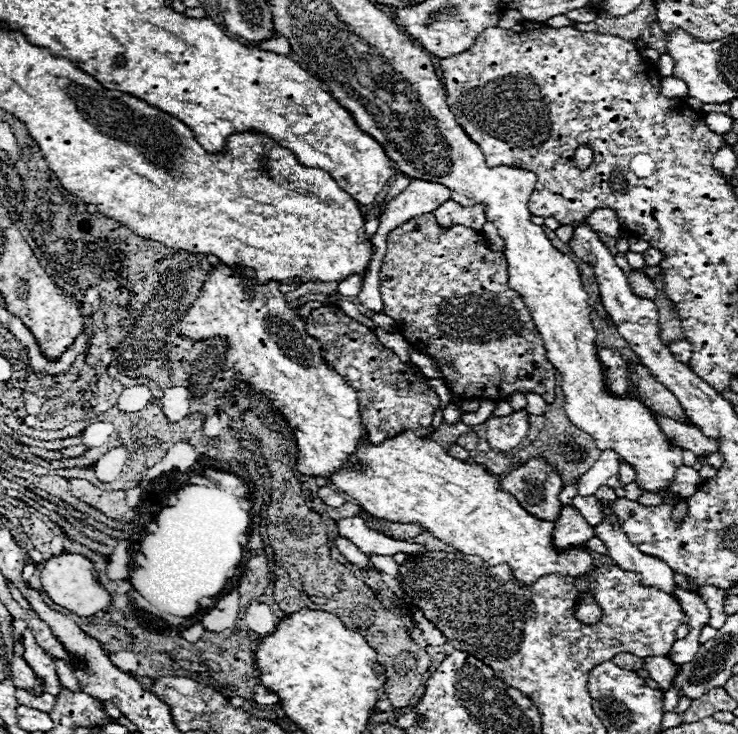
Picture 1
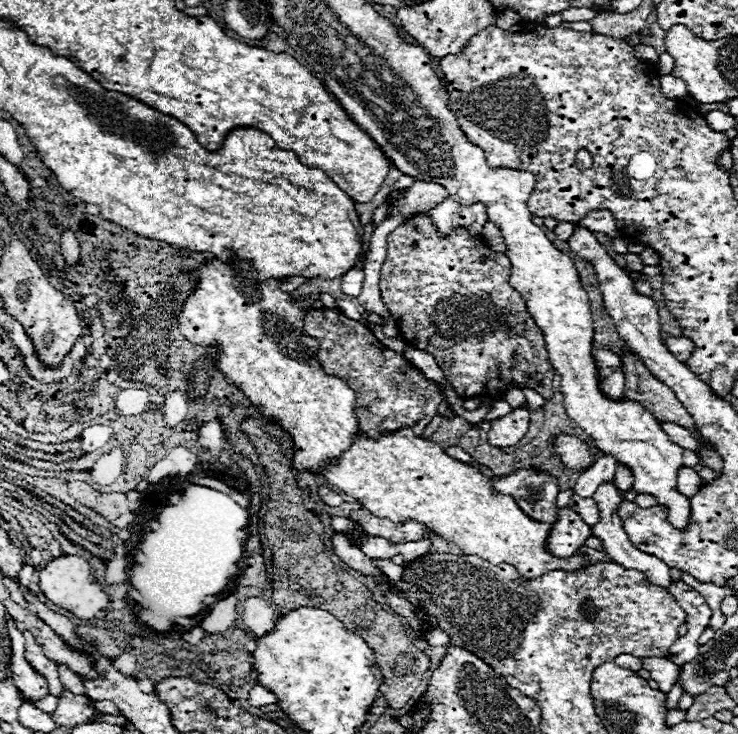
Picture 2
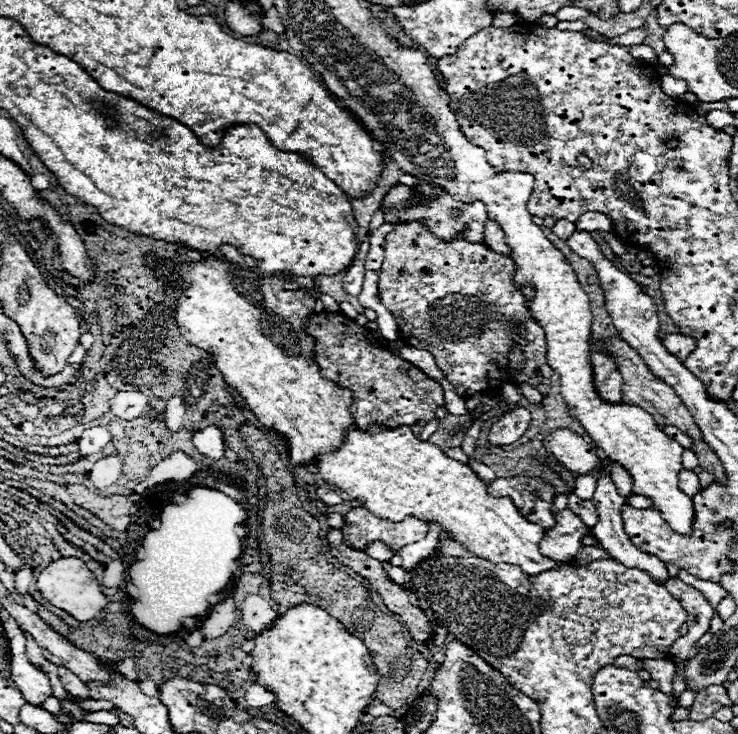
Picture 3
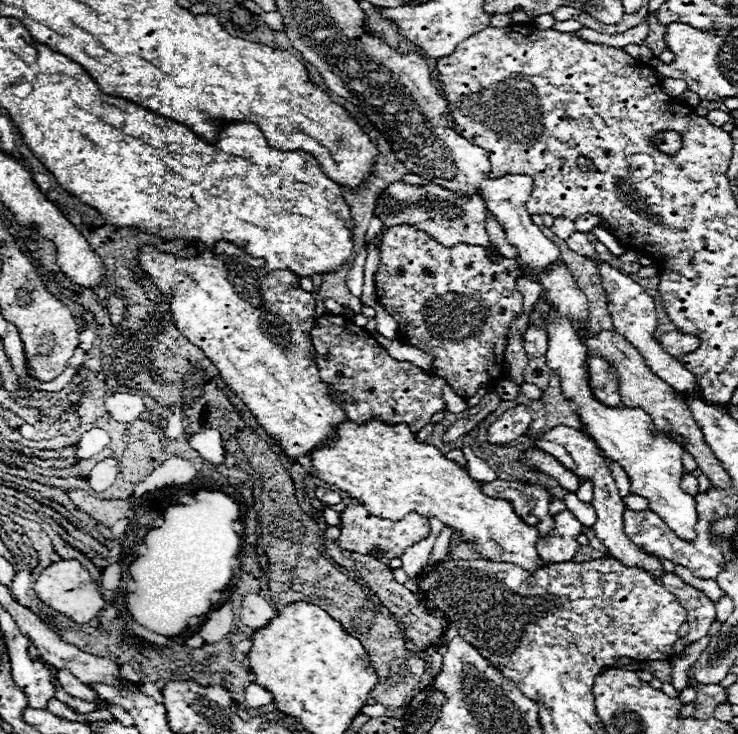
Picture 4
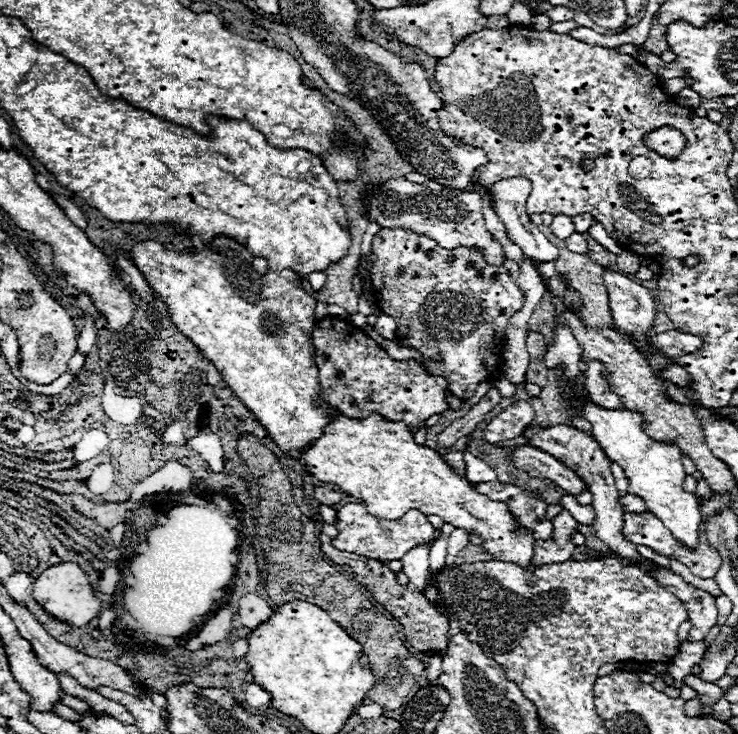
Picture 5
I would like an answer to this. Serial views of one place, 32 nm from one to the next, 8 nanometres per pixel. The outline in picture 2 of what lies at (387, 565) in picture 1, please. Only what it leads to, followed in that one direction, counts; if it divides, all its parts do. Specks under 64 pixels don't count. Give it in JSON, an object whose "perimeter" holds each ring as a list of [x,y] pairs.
{"perimeter":[[[376,560],[376,564],[382,568],[382,572],[394,580],[394,582],[400,582],[402,580],[402,566],[394,566],[390,560]]]}

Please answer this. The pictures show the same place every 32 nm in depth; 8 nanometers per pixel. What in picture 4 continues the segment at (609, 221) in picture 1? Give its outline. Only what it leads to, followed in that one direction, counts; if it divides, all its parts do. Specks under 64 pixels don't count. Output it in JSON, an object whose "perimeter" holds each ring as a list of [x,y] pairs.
{"perimeter":[[[584,214],[584,216],[578,216],[574,224],[576,224],[576,232],[590,232],[594,226],[602,224],[602,220],[594,214]]]}

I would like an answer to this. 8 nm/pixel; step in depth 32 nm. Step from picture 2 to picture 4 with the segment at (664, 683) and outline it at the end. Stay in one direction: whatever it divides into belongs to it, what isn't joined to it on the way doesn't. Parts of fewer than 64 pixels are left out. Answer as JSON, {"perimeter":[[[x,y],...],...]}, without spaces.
{"perimeter":[[[650,660],[642,662],[641,669],[643,668],[651,672],[654,678],[662,681],[661,691],[666,695],[676,698],[679,696],[679,692],[672,686],[672,664],[668,660]]]}

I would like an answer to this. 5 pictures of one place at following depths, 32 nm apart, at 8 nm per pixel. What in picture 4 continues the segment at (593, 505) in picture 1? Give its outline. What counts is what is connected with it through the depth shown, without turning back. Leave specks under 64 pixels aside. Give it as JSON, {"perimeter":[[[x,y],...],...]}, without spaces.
{"perimeter":[[[566,494],[564,496],[564,504],[566,504],[566,510],[570,510],[584,526],[594,526],[596,522],[596,512],[594,512],[594,506],[592,504],[584,504],[576,498],[576,494]]]}

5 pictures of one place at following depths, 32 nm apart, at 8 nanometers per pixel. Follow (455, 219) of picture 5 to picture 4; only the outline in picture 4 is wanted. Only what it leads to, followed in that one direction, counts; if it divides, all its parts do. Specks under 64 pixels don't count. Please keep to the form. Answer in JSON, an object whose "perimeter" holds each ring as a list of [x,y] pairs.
{"perimeter":[[[402,180],[392,182],[376,200],[376,208],[374,208],[374,216],[378,216],[382,220],[384,226],[392,228],[392,226],[414,226],[420,228],[422,232],[428,232],[428,236],[432,236],[434,240],[438,240],[444,246],[452,246],[452,244],[476,244],[482,248],[488,248],[488,252],[492,252],[492,256],[500,256],[498,248],[492,246],[486,228],[484,228],[484,200],[474,194],[470,198],[458,198],[454,192],[448,192],[448,188],[440,188],[438,184],[428,182],[426,186],[418,186],[418,184],[408,184]]]}

